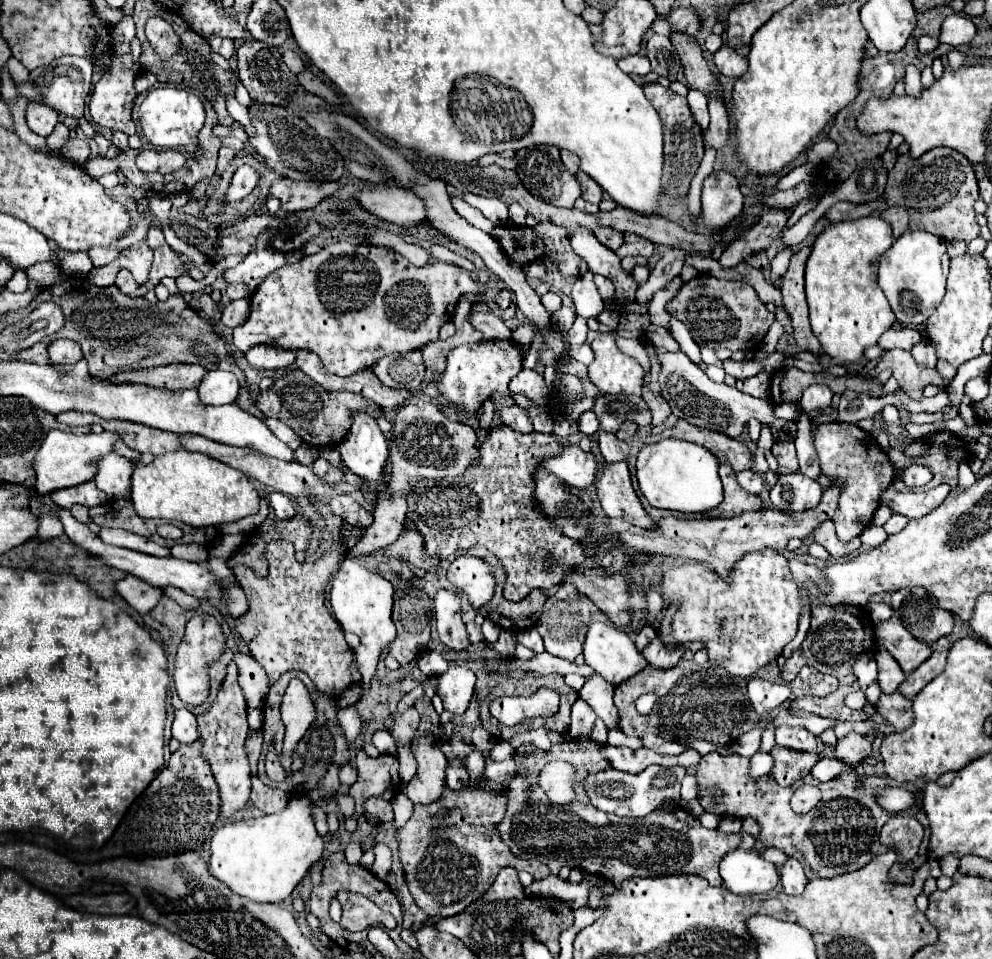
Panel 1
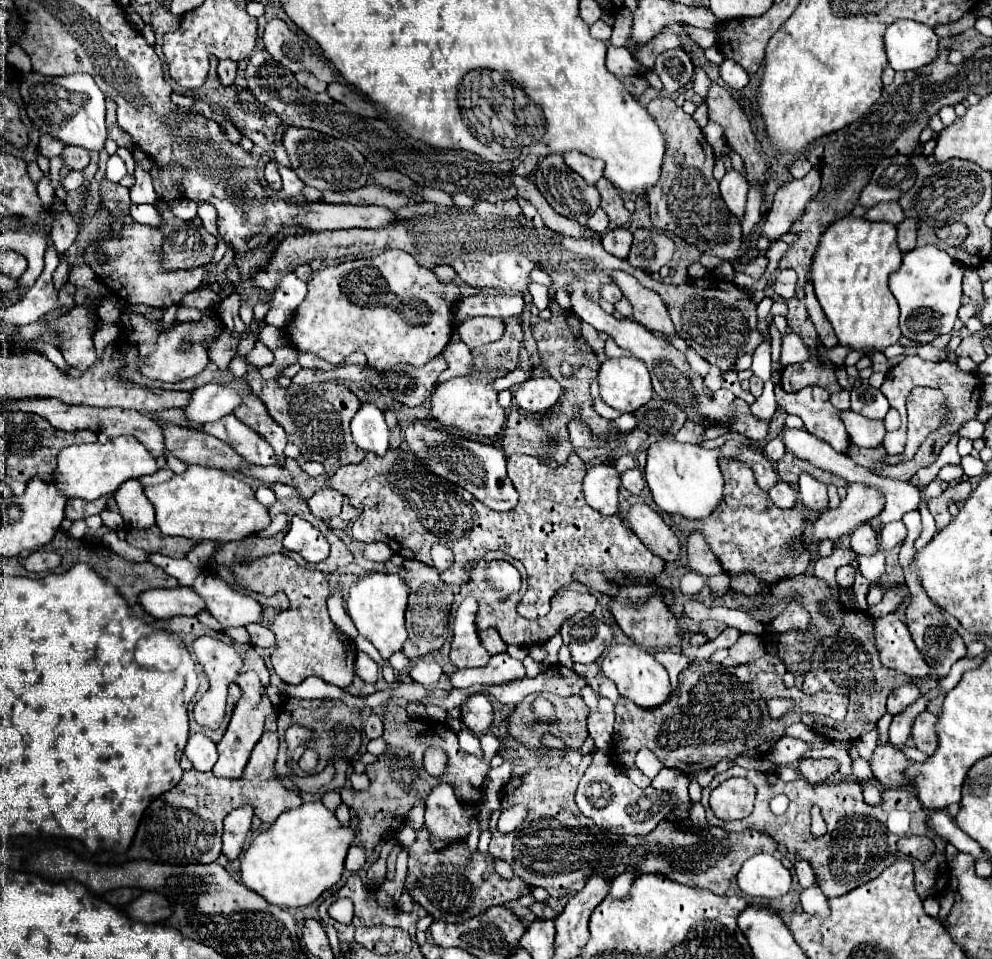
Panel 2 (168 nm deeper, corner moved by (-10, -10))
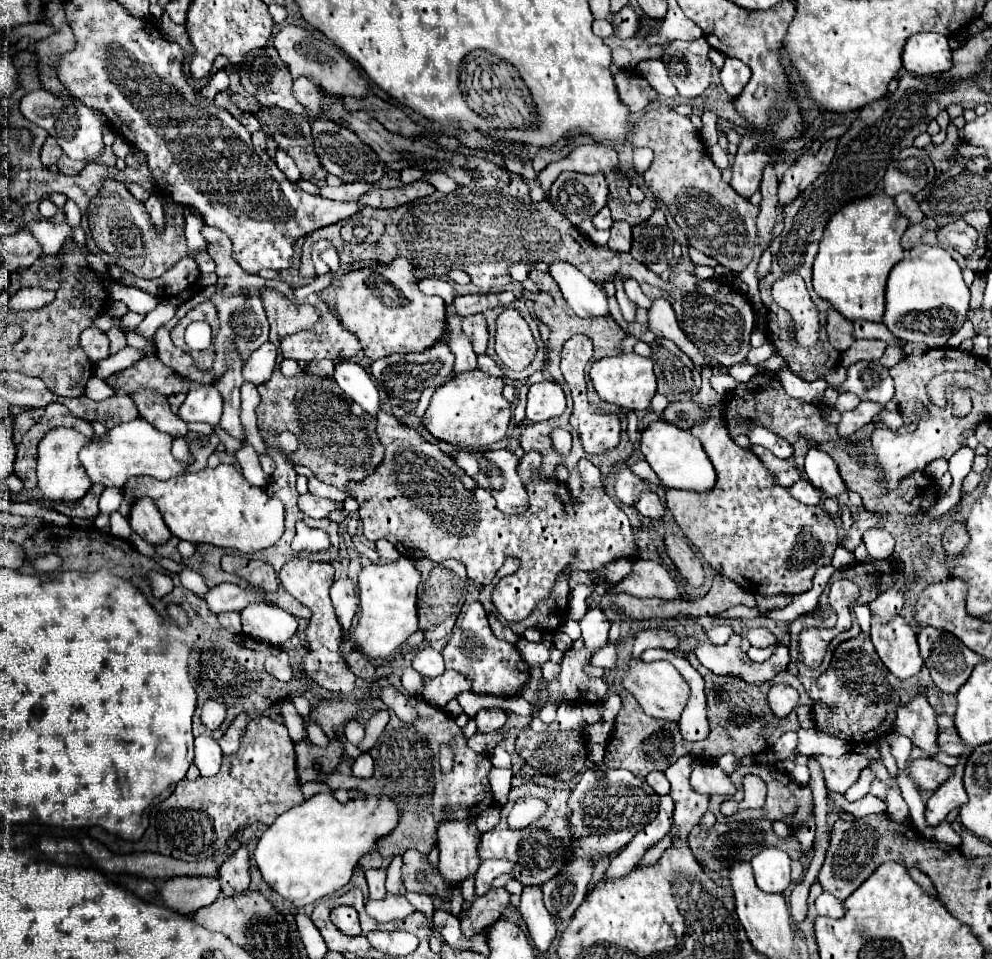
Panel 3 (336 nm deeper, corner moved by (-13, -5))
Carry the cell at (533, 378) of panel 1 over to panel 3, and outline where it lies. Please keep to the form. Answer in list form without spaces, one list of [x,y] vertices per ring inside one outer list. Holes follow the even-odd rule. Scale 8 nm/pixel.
[[[556,381],[532,383],[528,389],[528,407],[526,417],[530,421],[546,421],[562,415],[566,409],[566,397],[562,387]]]

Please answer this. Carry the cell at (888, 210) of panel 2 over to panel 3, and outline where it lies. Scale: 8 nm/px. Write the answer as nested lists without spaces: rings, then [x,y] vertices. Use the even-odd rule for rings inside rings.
[[[900,193],[894,197],[894,205],[898,207],[900,215],[904,215],[910,223],[920,223],[922,221],[922,211],[918,207],[918,203],[914,201],[914,197],[910,193]]]

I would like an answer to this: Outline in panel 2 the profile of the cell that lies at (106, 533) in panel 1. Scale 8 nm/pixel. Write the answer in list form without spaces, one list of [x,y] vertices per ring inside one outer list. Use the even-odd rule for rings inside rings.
[[[151,554],[151,562],[161,566],[169,576],[177,578],[181,586],[191,586],[193,580],[197,578],[199,570],[187,560],[187,558],[167,558],[167,556],[161,556],[161,554]]]

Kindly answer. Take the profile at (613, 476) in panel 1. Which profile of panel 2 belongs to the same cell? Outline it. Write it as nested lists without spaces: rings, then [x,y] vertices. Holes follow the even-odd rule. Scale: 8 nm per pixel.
[[[637,502],[629,506],[627,524],[639,536],[639,540],[643,540],[643,544],[647,544],[653,550],[655,556],[663,558],[665,562],[679,560],[681,546],[677,536],[665,524],[665,520],[657,512],[653,512],[647,504]]]

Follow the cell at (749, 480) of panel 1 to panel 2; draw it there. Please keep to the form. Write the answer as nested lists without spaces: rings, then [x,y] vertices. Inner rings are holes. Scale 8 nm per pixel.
[[[777,482],[777,486],[773,486],[769,490],[769,496],[771,496],[773,504],[779,508],[793,508],[799,500],[797,490],[793,486],[789,486],[787,482]]]

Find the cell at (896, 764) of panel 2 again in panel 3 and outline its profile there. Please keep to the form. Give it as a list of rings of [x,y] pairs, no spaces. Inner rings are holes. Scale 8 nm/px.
[[[918,757],[910,763],[908,767],[908,773],[912,777],[912,781],[920,787],[920,789],[926,789],[926,791],[934,791],[938,789],[952,773],[950,767],[930,759],[930,757]]]

